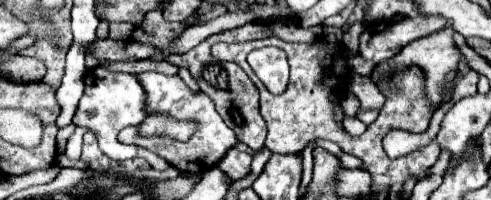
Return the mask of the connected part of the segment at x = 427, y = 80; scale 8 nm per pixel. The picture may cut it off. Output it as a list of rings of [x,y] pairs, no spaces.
[[[448,24],[446,28],[442,28],[440,32],[432,32],[432,36],[424,36],[420,40],[414,40],[412,44],[404,46],[400,50],[400,56],[394,56],[392,60],[378,64],[372,72],[372,82],[380,84],[380,76],[388,76],[388,72],[392,68],[408,68],[408,64],[418,66],[424,72],[424,88],[426,88],[426,98],[432,104],[440,104],[442,102],[442,94],[440,94],[440,84],[444,84],[444,80],[448,80],[448,72],[456,72],[458,70],[458,62],[462,58],[460,48],[454,44],[454,34],[456,30]]]

